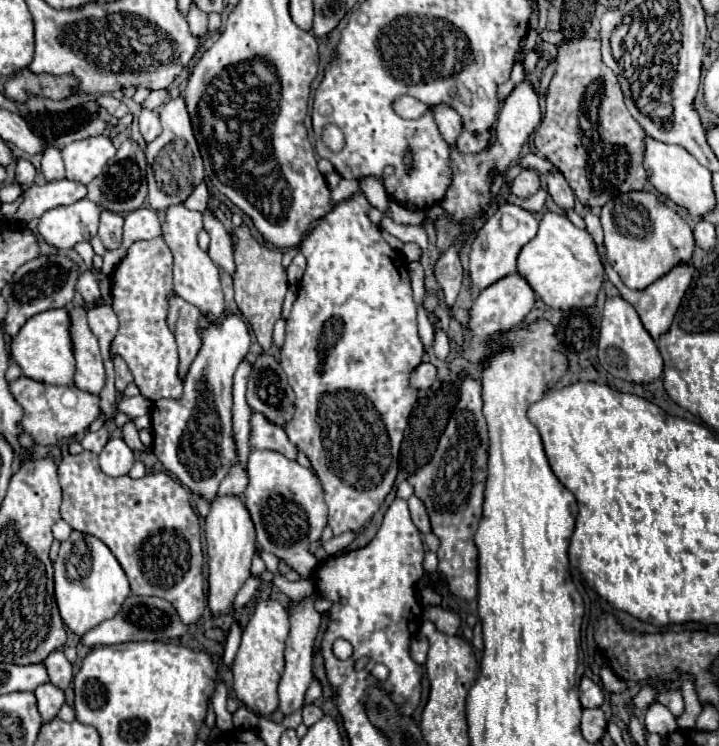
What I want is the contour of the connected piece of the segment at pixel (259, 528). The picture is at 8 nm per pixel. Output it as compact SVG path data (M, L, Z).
M253 449L249 455L247 475L249 485L243 501L255 523L257 543L265 553L283 559L303 579L309 577L319 563L309 551L309 545L321 537L321 531L327 525L327 507L319 479L297 461L289 461L277 451L259 449Z

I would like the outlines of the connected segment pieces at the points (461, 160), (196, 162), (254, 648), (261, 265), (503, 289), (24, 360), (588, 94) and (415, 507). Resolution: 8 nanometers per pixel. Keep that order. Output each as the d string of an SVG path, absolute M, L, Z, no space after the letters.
M519 83L509 93L509 97L503 101L501 113L497 117L497 129L495 129L497 137L495 137L495 141L479 153L461 153L457 149L451 151L449 169L451 169L453 181L451 181L445 197L439 203L447 211L447 217L451 221L465 221L465 219L473 221L489 209L489 205L491 205L491 187L493 187L495 179L513 161L519 159L519 153L521 153L523 145L527 143L529 135L539 125L539 121L541 121L541 109L539 109L537 93L531 89L531 85Z
M181 97L167 101L159 107L161 117L161 135L147 145L147 183L149 183L149 205L153 211L165 211L171 205L181 205L195 183L203 181L203 161L199 155L197 141L193 137L191 121L185 111L185 101Z
M261 601L255 607L253 617L247 623L247 629L241 637L241 645L233 665L233 679L235 679L235 693L239 701L245 703L257 715L271 715L277 709L277 685L281 673L285 669L283 649L285 649L285 635L289 633L289 617L287 609L279 601Z
M247 223L229 229L229 235L237 237L237 245L235 245L237 273L233 277L237 307L243 315L245 323L253 329L263 351L269 351L269 347L273 343L273 325L281 315L281 305L283 305L283 299L285 299L285 293L287 293L287 271L281 263L283 251L275 249L271 245L259 243L251 235Z
M519 273L507 275L479 293L477 301L469 311L471 315L469 329L481 337L491 337L491 335L497 335L499 331L509 331L525 319L525 315L533 309L533 305L535 305L535 291L527 283L527 279L523 279Z
M49 309L33 315L11 341L11 357L23 369L23 375L51 385L73 385L77 371L73 341L71 341L71 317L67 309Z
M579 35L575 39L563 41L557 47L555 63L555 75L547 89L545 117L535 129L535 147L539 149L539 153L543 153L561 169L563 177L583 205L601 207L619 193L643 189L647 181L647 171L643 167L647 135L643 127L629 115L617 75L601 59L601 39Z
M413 495L409 499L409 511L411 511L411 519L415 523L415 527L421 531L421 533L429 533L431 531L431 523L429 523L429 515L427 515L427 509L425 509L425 503Z

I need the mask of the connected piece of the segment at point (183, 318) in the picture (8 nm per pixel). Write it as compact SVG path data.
M175 295L169 299L167 323L177 339L179 359L181 359L181 377L185 377L189 371L189 365L193 363L193 359L197 357L201 349L199 329L209 327L209 321L201 309L193 307L191 303L185 303L185 299Z

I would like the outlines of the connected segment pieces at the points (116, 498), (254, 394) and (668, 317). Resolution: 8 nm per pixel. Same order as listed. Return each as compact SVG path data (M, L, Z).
M83 451L79 455L65 455L59 463L59 483L63 489L61 517L75 529L101 539L121 563L133 595L153 595L167 599L187 625L197 623L207 601L203 591L203 551L199 517L189 505L189 491L167 473L151 473L141 479L109 477L99 469L97 455Z
M259 353L251 367L253 371L247 383L249 407L283 429L295 415L295 393L285 371L269 353Z
M605 263L607 279L619 289L619 295L621 295L627 303L631 303L631 305L635 307L635 311L637 311L643 327L649 331L649 335L651 335L655 341L659 339L661 333L665 333L665 331L669 329L669 323L673 321L673 315L677 313L677 307L679 307L679 303L681 303L681 299L683 299L683 295L685 295L685 291L687 291L687 287L689 287L689 283L691 283L693 271L695 271L693 263L679 263L679 265L675 265L669 273L665 273L663 277L659 277L655 283L651 283L649 287L645 287L645 289L641 289L641 291L635 291L635 289L625 287L623 281L619 279L619 275L613 271L613 267Z

